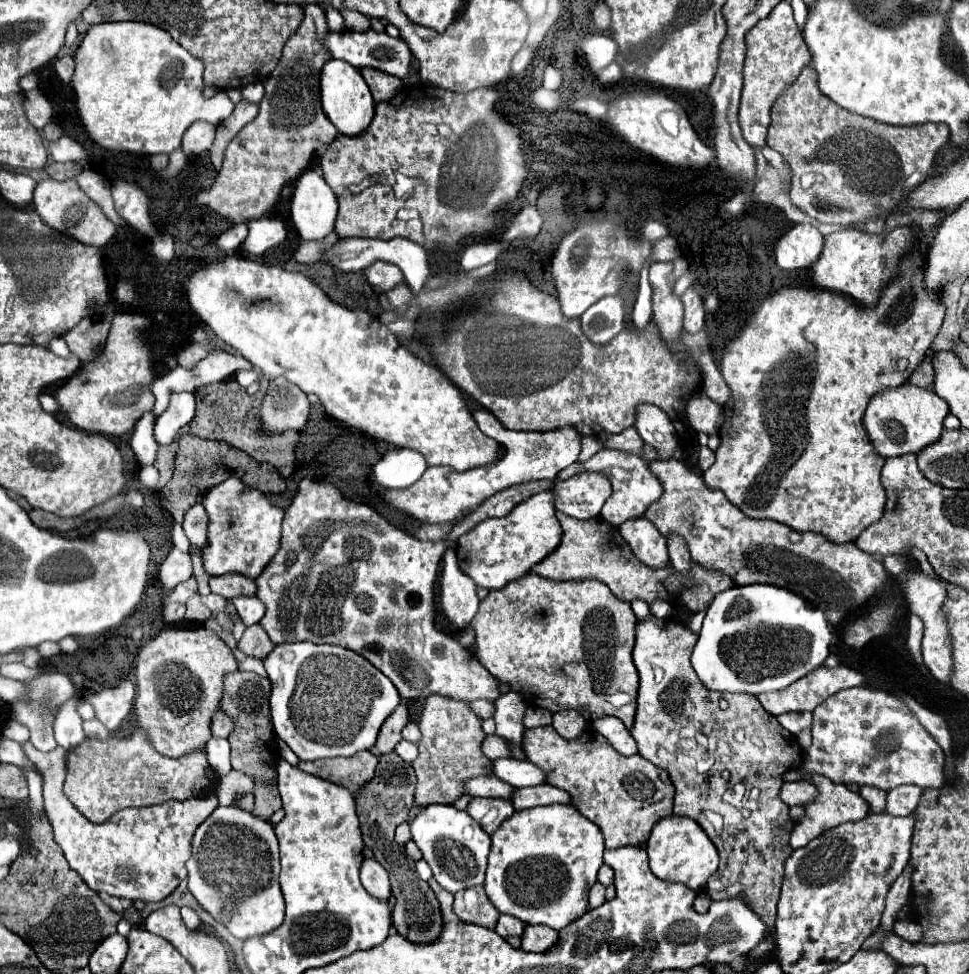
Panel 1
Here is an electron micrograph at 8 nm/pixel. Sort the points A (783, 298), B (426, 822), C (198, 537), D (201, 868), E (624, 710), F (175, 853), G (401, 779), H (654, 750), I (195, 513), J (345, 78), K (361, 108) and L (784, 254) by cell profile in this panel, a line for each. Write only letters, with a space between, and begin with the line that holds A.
A
B
C I
D
E
F
G
H
J K
L

